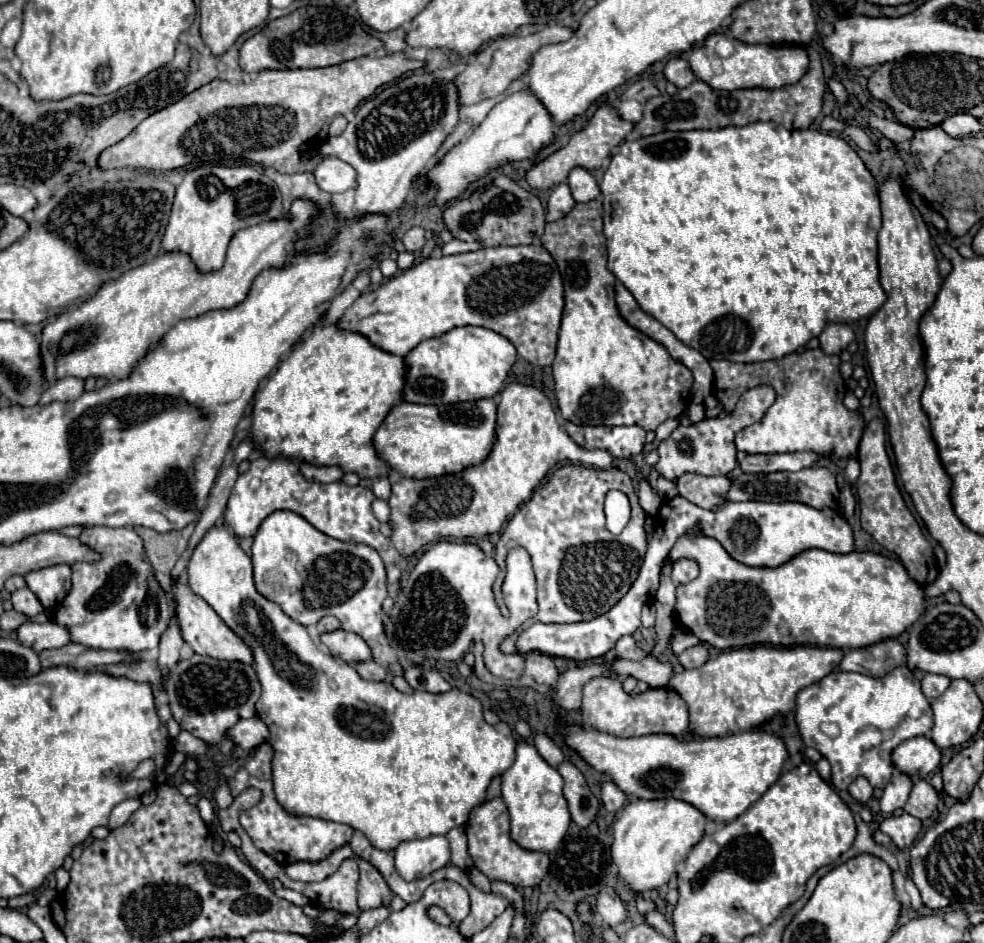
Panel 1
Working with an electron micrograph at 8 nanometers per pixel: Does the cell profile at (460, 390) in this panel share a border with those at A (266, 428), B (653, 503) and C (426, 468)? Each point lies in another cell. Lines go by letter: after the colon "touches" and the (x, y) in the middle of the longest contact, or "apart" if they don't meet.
A: touches (403, 379)
B: apart
C: touches (448, 403)

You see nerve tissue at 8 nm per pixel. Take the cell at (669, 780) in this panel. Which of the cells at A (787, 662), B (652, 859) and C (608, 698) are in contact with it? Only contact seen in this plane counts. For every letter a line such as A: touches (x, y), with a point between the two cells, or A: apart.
A: touches (727, 734)
B: touches (675, 799)
C: touches (638, 735)

